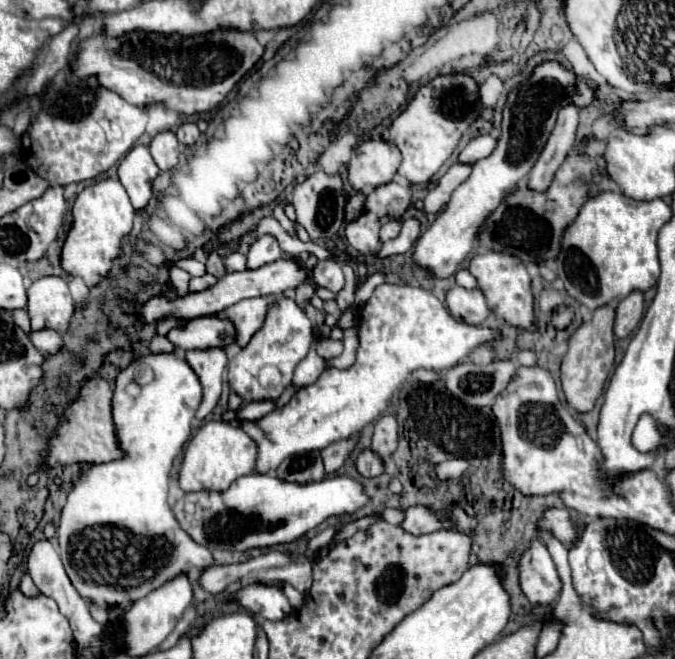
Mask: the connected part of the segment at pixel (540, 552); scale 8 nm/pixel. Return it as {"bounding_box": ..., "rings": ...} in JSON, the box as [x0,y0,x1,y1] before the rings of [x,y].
{"bounding_box":[519,539,561,605],"rings":[[[531,539],[519,559],[519,585],[523,595],[531,603],[551,605],[561,593],[561,581],[555,563],[541,543],[541,539]]]}

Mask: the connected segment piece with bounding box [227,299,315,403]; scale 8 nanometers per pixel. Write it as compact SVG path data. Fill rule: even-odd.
M279 299L279 303L269 309L263 327L253 335L249 345L243 347L229 363L227 381L231 391L257 403L279 397L291 385L293 369L307 357L311 343L315 343L315 333L305 311L299 309L293 299Z

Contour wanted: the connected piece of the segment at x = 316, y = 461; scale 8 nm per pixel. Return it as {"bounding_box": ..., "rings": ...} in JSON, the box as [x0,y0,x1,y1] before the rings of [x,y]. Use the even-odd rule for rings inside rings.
{"bounding_box":[275,451,325,485],"rings":[[[305,451],[295,457],[287,457],[275,469],[275,477],[281,477],[281,481],[297,481],[301,485],[305,481],[321,481],[325,477],[325,469],[319,451]]]}

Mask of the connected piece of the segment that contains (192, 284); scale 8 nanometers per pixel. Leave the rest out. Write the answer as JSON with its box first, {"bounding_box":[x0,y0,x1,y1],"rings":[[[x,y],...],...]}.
{"bounding_box":[189,273,217,291],"rings":[[[205,273],[203,277],[193,277],[191,281],[189,281],[189,291],[205,291],[205,289],[209,289],[213,283],[215,283],[217,279],[213,277],[213,275],[209,275],[209,273]]]}

